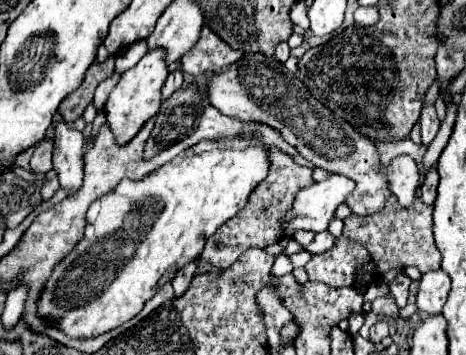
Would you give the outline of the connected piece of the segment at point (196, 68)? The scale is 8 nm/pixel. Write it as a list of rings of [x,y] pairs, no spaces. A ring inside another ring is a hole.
[[[204,25],[198,43],[188,53],[184,53],[180,63],[184,73],[192,77],[200,77],[206,73],[220,73],[224,67],[236,63],[240,57],[242,57],[240,51],[228,49],[228,45]]]

